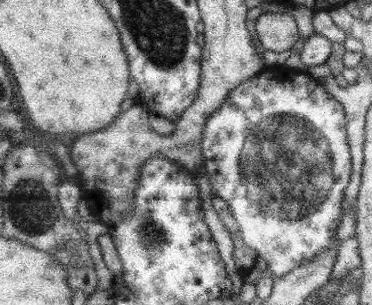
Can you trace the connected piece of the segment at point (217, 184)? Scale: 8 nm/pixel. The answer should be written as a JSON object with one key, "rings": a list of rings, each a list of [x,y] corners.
{"rings":[[[270,67],[232,89],[229,97],[223,99],[223,104],[214,111],[205,128],[203,128],[203,165],[211,181],[213,193],[227,202],[227,207],[231,208],[231,214],[235,216],[235,220],[239,224],[239,233],[243,236],[243,241],[248,247],[255,249],[258,256],[266,261],[267,269],[270,269],[274,277],[283,276],[291,270],[309,263],[319,253],[322,253],[323,249],[334,245],[335,232],[337,232],[337,228],[341,224],[341,214],[343,214],[344,192],[349,186],[352,173],[351,153],[345,129],[346,124],[343,105],[335,100],[315,77],[309,75],[308,72]]]}

